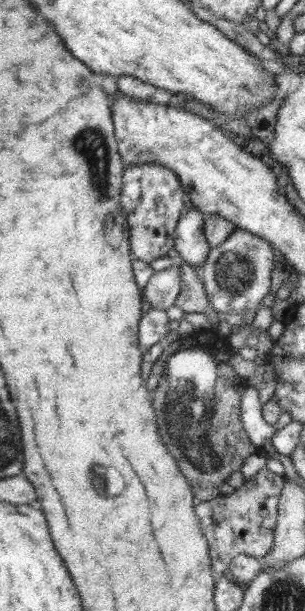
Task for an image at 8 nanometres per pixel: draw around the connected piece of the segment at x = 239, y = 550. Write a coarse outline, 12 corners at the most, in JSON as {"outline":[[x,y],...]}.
{"outline":[[267,468],[193,505],[211,571],[273,544],[279,484]]}

